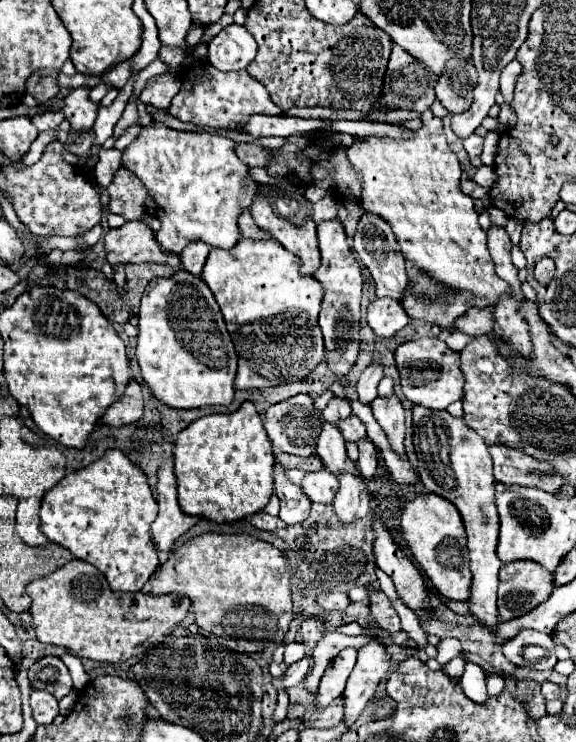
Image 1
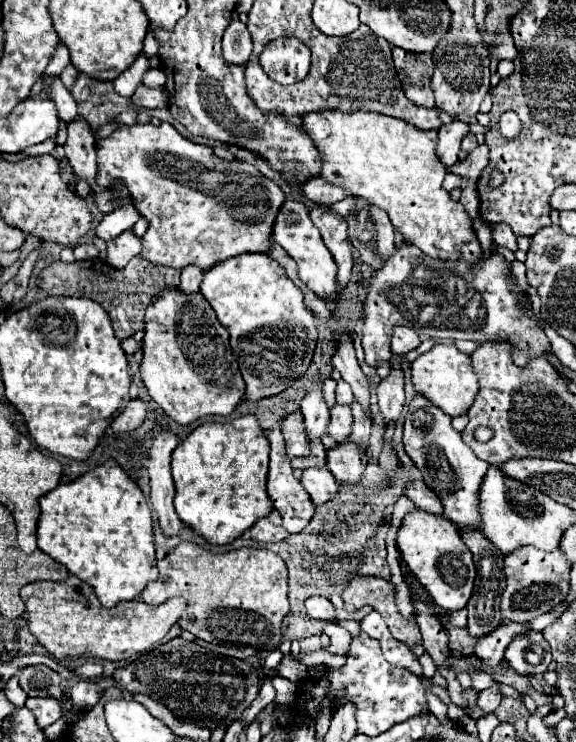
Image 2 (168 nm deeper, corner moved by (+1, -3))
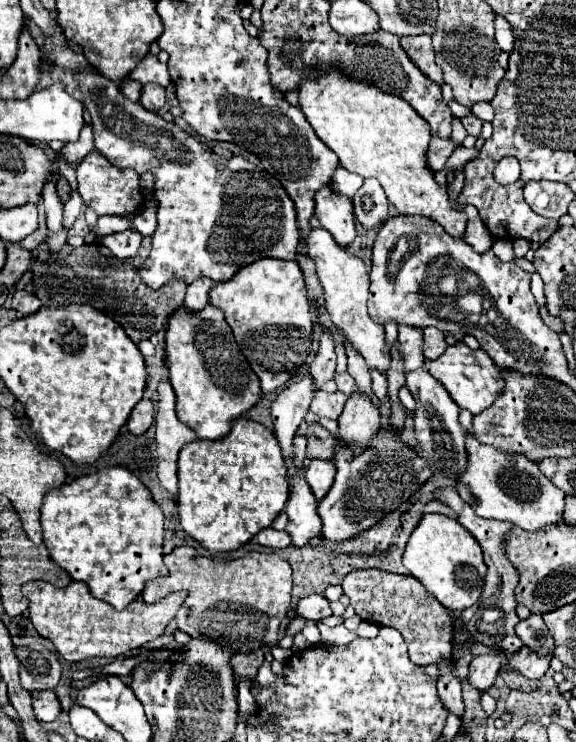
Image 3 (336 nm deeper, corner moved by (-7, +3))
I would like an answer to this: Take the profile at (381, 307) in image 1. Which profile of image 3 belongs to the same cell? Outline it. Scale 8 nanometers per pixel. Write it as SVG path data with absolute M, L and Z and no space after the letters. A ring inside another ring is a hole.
M426 327L422 333L424 333L424 345L422 345L424 357L426 359L436 359L438 355L442 355L442 351L448 347L444 343L444 333L434 329L434 327Z

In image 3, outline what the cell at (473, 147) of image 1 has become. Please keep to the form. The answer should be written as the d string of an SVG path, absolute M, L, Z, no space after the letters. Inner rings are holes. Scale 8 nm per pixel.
M476 115L462 117L462 125L466 127L468 135L474 135L474 137L478 137L478 135L480 135L480 131L482 131L482 119L478 119Z

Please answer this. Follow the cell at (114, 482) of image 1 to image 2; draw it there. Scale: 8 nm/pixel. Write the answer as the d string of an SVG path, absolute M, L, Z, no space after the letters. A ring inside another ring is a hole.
M114 459L46 493L40 499L36 537L38 547L90 585L108 609L136 599L146 583L158 579L150 507L140 487Z

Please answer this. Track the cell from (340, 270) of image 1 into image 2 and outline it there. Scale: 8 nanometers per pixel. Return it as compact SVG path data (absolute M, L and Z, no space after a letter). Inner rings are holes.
M312 209L310 211L312 223L320 229L324 245L330 249L336 265L338 265L338 291L342 291L352 273L352 253L348 241L348 223L344 217L334 213L332 209Z

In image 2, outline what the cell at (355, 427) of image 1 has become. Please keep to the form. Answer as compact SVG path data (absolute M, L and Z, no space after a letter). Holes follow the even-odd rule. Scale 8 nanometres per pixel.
M334 405L330 409L330 425L328 435L332 435L336 441L342 441L344 437L350 437L352 431L352 411L348 405Z

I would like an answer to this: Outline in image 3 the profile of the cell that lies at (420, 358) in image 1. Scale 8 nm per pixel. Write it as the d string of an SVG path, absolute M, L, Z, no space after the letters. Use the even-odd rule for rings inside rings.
M464 341L450 345L438 359L430 361L430 375L444 385L444 389L450 393L450 397L456 401L460 409L468 409L472 415L482 413L490 403L494 403L498 391L502 391L502 379L500 379L500 367L482 351L470 349Z

